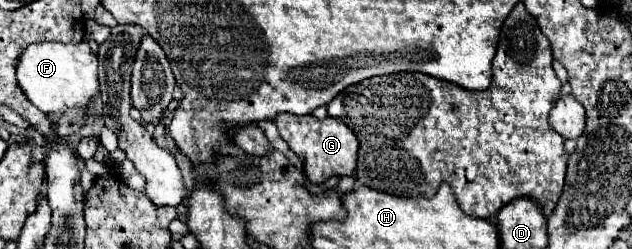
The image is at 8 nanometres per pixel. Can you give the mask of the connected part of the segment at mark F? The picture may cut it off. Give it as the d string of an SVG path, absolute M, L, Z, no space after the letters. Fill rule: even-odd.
M37 42L25 48L17 66L17 82L25 96L45 114L61 114L69 108L89 110L99 96L97 56L89 48L89 42L59 44Z

